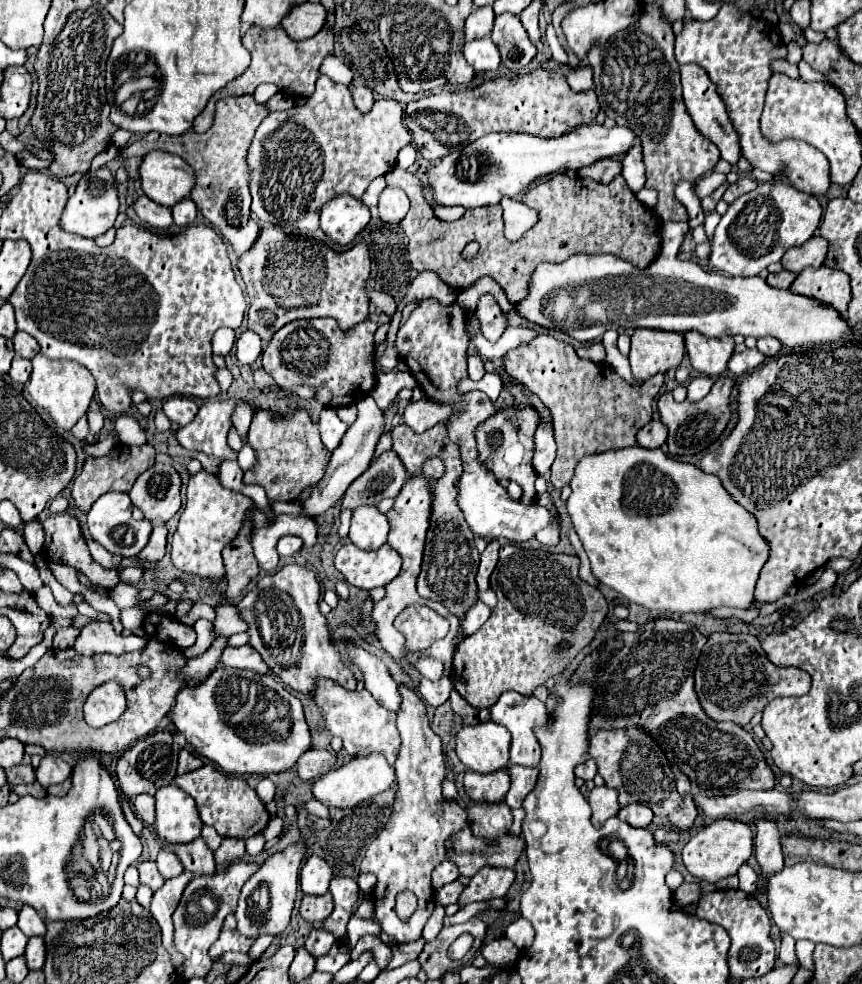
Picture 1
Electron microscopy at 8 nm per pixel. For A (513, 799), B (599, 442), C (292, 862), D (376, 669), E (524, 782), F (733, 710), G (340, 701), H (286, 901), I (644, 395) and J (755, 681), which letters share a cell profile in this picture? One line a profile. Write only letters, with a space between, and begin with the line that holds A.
A E
B I
C H
D
F J
G

